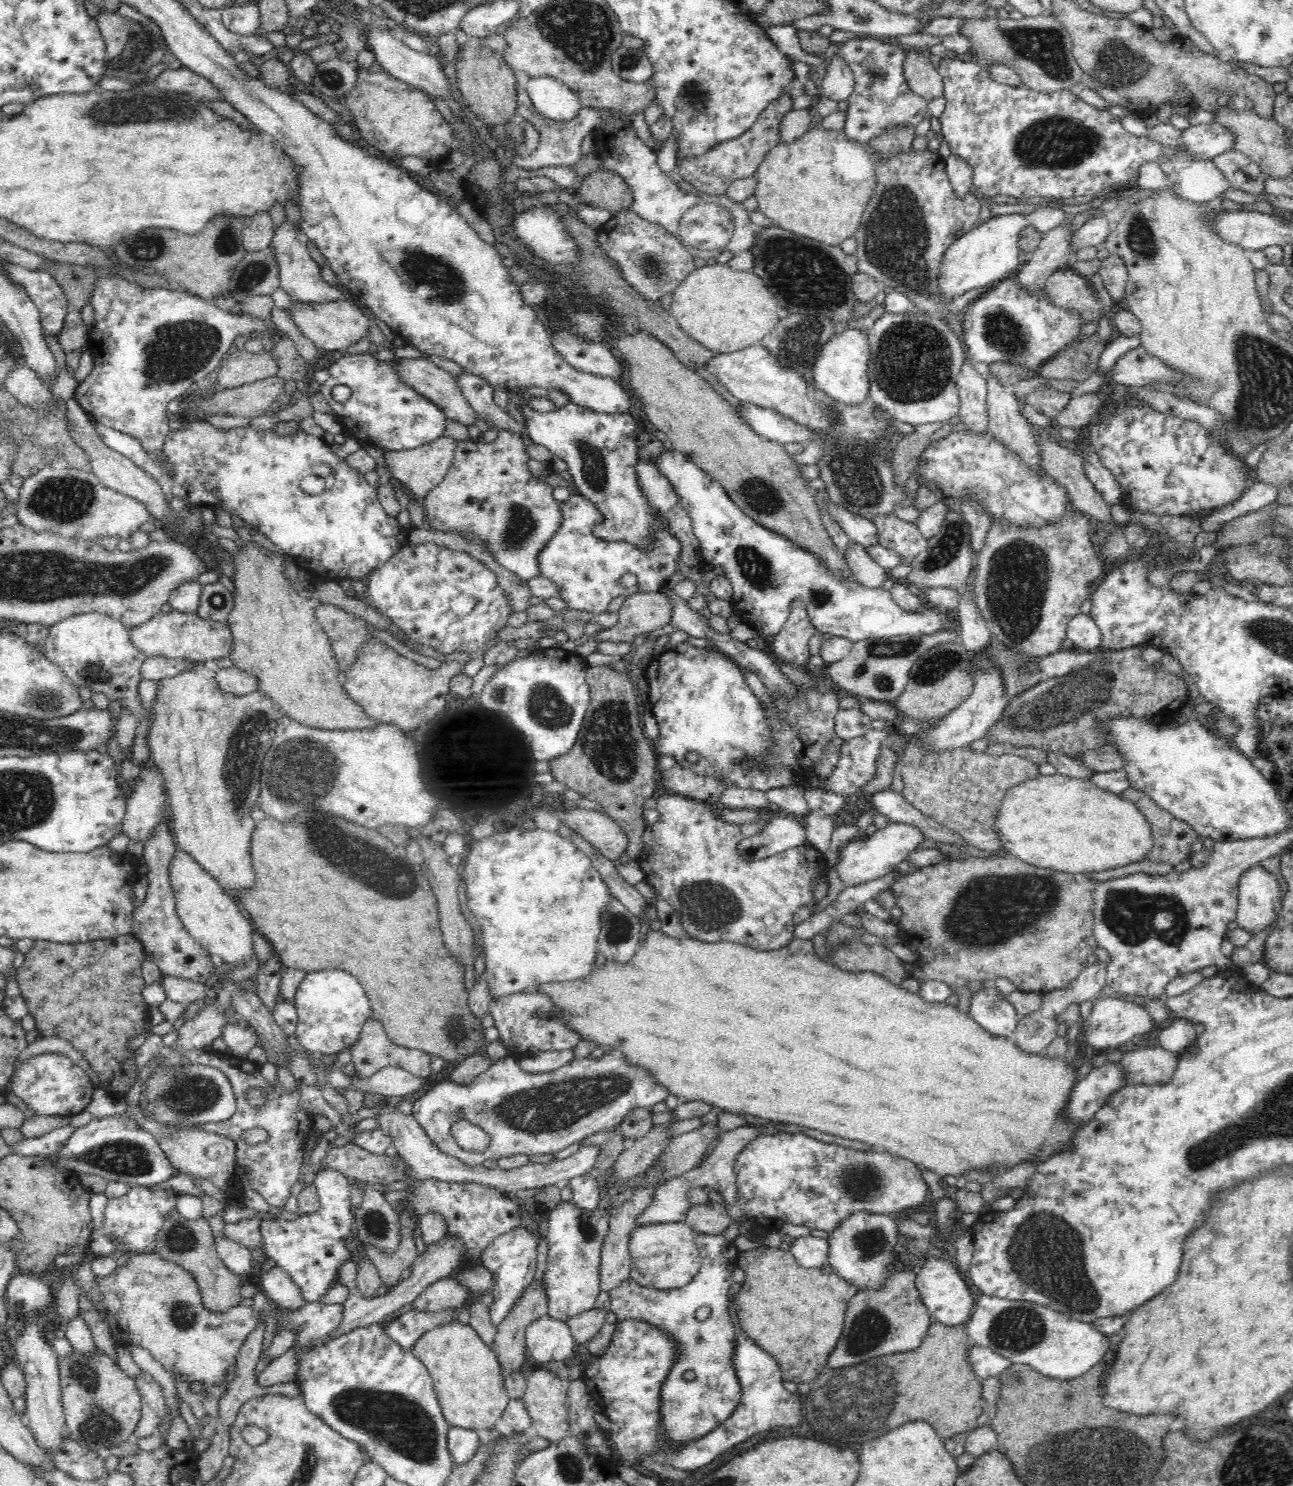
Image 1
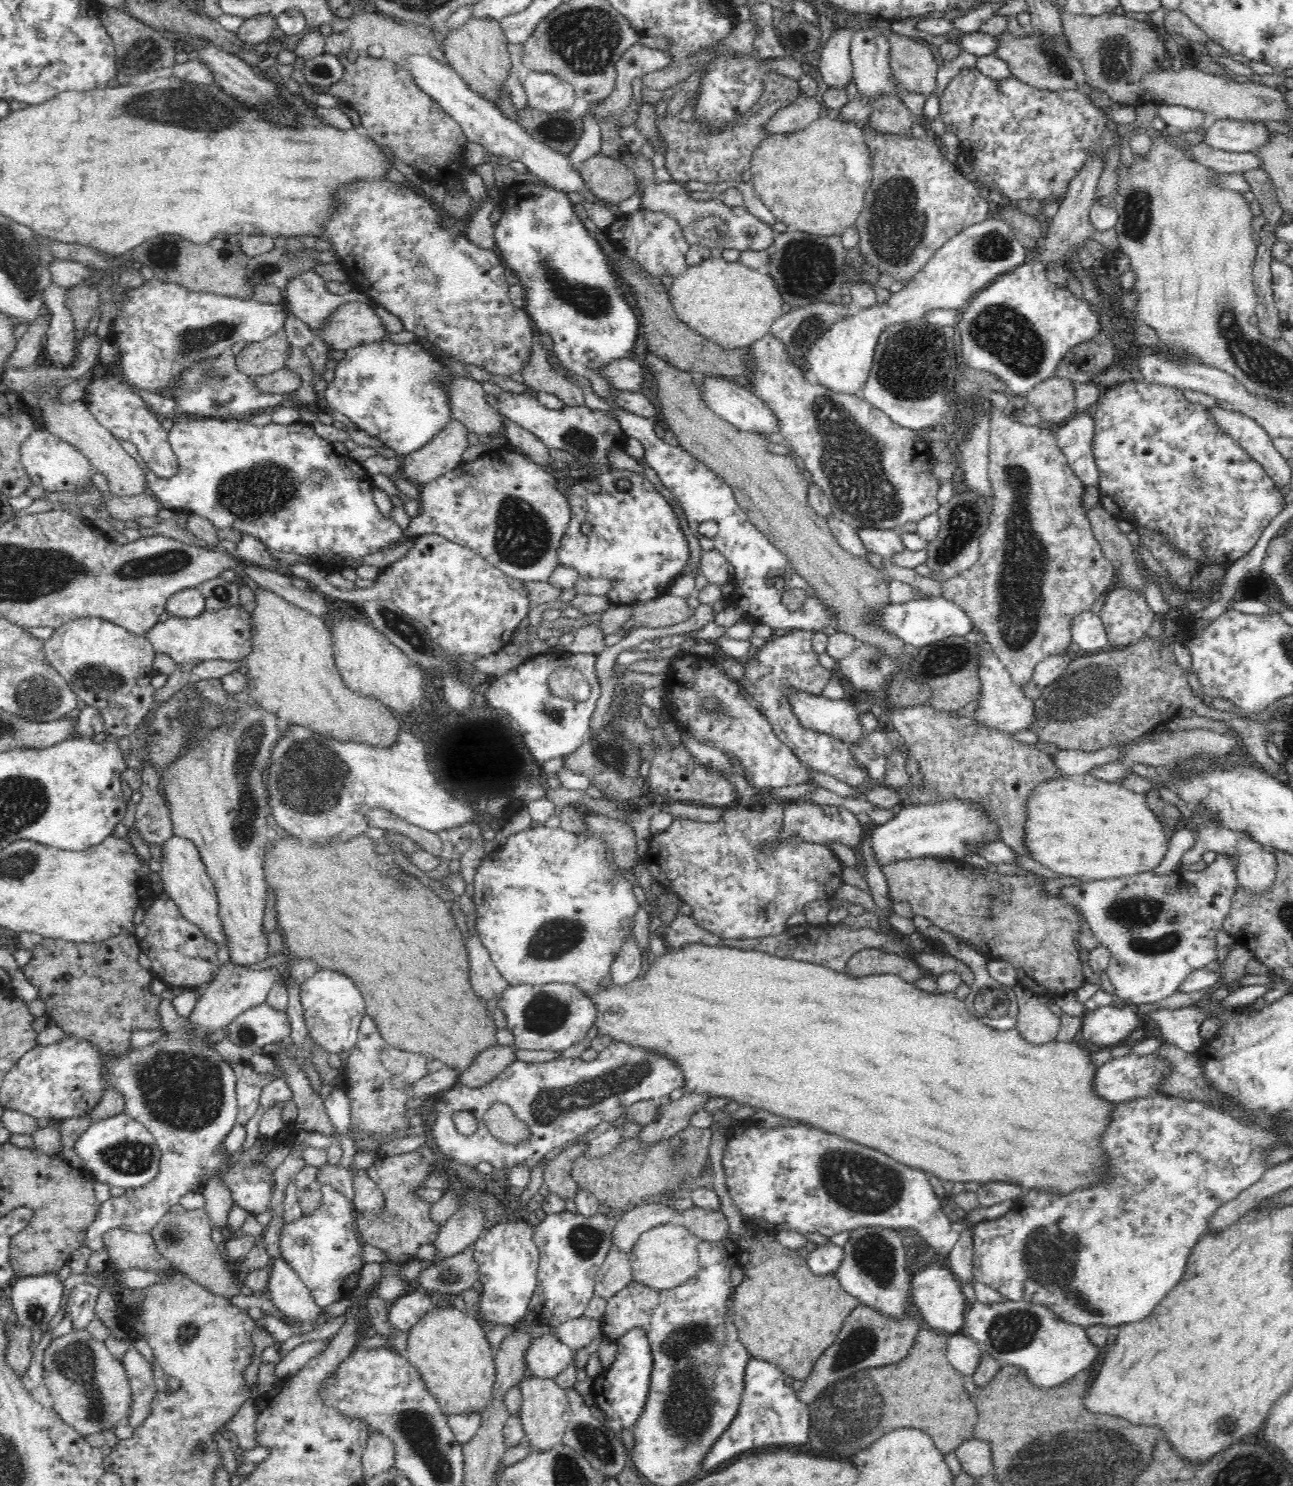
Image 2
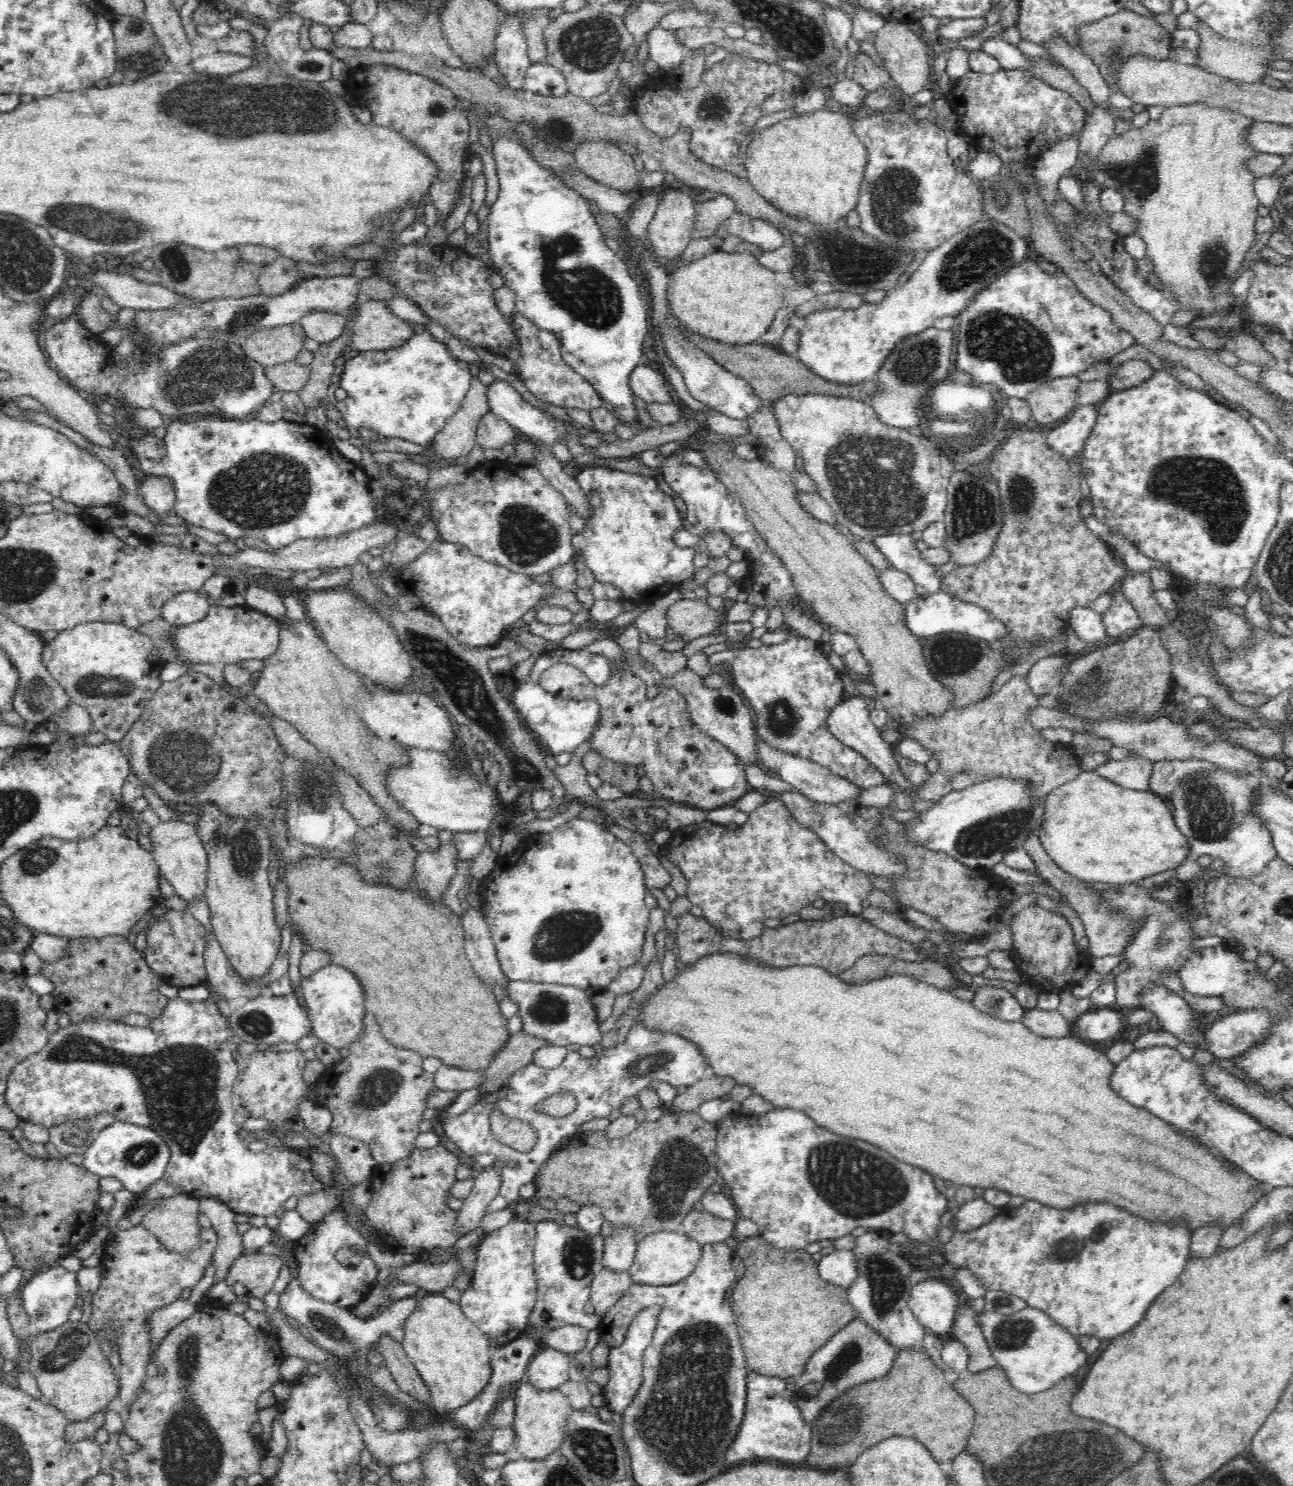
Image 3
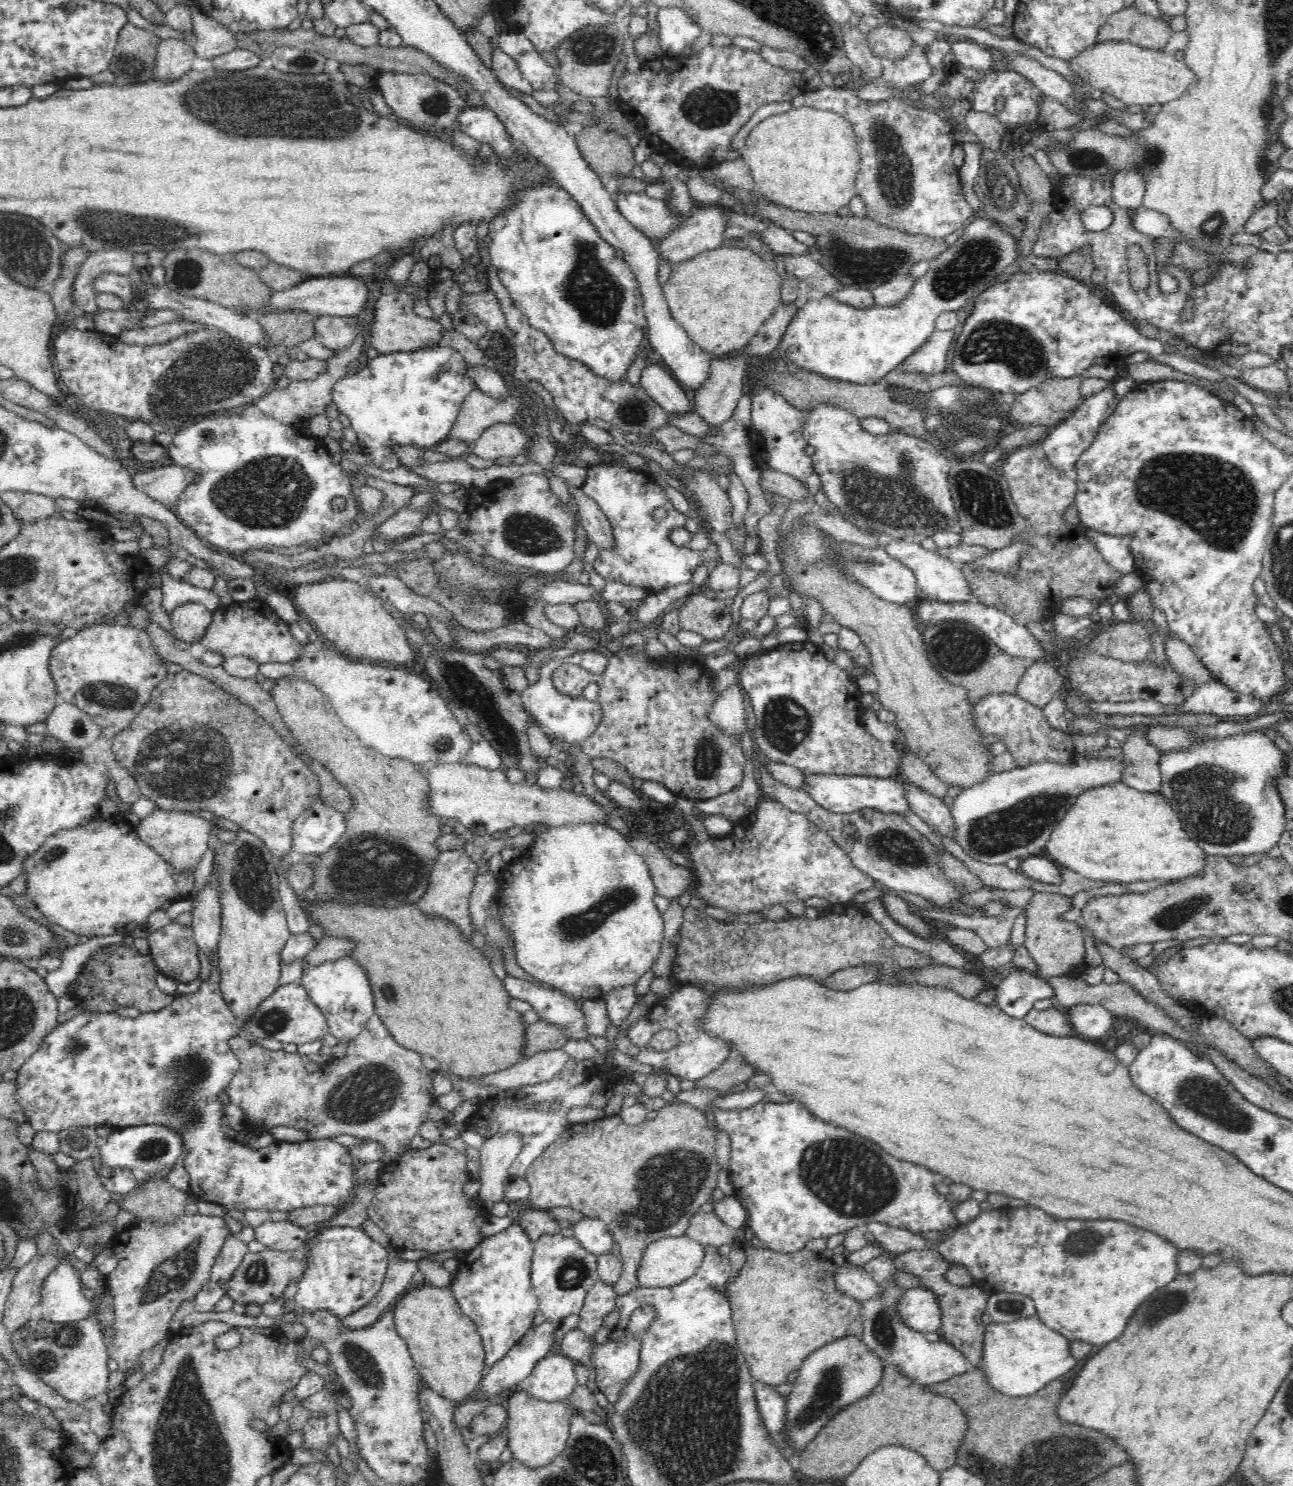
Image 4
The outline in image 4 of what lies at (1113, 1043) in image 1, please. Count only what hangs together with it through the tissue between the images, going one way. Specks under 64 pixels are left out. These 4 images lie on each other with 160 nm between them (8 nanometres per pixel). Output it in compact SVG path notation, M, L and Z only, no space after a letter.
M1076 1003L1064 1009L1078 1038L1094 1040L1112 1034L1113 1014L1104 1006L1092 1003Z

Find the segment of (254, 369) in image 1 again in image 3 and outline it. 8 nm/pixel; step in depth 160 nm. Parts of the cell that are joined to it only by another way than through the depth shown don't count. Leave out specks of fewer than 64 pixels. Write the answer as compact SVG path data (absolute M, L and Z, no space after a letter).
M300 321L259 328L247 336L243 350L258 363L271 367L291 360L304 348L306 331Z

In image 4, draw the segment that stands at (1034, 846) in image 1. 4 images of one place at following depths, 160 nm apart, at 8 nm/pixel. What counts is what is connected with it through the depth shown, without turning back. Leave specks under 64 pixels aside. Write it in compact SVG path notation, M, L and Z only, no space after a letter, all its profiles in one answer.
M1124 782L1092 788L1078 796L1066 820L1054 828L1044 854L1090 880L1131 883L1182 880L1206 868L1208 854L1187 834L1159 792L1140 792Z

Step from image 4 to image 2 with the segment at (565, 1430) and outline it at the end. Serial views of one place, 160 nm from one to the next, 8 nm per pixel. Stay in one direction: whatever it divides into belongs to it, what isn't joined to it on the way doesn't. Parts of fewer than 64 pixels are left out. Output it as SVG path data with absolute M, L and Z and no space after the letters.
M534 1376L524 1378L518 1385L523 1398L519 1422L522 1423L528 1448L532 1452L540 1453L562 1443L562 1435L565 1433L571 1412L566 1389L560 1388L555 1380L542 1380Z

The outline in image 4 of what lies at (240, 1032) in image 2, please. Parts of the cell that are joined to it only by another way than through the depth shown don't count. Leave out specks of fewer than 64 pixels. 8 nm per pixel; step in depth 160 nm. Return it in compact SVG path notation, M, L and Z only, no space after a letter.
M301 982L279 985L276 992L268 996L261 1006L258 1006L255 1016L243 1024L242 1028L256 1038L273 1038L283 1044L292 1043L294 1045L316 1042L330 1033L326 1015L310 998Z

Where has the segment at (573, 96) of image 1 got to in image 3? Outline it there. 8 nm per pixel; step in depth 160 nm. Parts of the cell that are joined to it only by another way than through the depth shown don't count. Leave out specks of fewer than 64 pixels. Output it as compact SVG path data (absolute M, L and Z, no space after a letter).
M548 62L531 63L523 89L540 96L560 97L569 93L563 74Z

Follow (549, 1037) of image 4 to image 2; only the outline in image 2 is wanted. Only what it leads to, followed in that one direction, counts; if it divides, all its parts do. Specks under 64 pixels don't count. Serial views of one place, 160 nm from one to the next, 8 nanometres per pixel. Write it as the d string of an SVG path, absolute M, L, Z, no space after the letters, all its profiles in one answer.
M496 1044L483 1051L475 1062L461 1072L460 1083L470 1088L482 1088L498 1079L508 1068L518 1061L518 1046Z

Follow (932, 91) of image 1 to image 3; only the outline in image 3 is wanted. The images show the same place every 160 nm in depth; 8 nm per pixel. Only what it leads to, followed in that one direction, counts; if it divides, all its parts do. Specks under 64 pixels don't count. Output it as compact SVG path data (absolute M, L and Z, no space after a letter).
M887 21L881 29L875 32L869 48L873 54L882 58L892 80L899 85L901 91L911 97L920 90L924 90L928 82L930 66L928 65L929 55L926 52L926 45L910 31L908 25L902 21Z

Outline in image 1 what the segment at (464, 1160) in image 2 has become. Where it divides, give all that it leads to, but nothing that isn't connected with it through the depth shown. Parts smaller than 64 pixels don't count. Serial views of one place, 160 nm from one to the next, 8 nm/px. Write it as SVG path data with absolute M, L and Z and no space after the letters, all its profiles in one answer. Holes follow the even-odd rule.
M606 1049L606 1054L597 1060L589 1057L574 1058L565 1066L540 1074L523 1070L512 1056L506 1055L490 1070L475 1078L470 1085L446 1080L432 1086L429 1092L414 1102L412 1116L443 1153L455 1156L469 1166L476 1166L482 1165L486 1159L498 1160L518 1154L545 1157L558 1154L560 1150L582 1141L591 1134L618 1127L628 1112L634 1108L652 1108L655 1104L665 1102L670 1094L669 1088L660 1083L652 1070L633 1066L622 1050ZM460 1119L474 1122L489 1134L487 1147L472 1151L456 1143L451 1133L451 1126Z

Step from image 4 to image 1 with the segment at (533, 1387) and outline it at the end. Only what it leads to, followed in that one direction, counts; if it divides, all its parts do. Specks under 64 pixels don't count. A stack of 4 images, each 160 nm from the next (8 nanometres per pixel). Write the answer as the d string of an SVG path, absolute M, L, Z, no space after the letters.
M550 1315L542 1316L526 1328L528 1352L540 1366L548 1362L568 1362L574 1356L576 1343L565 1322L554 1320Z

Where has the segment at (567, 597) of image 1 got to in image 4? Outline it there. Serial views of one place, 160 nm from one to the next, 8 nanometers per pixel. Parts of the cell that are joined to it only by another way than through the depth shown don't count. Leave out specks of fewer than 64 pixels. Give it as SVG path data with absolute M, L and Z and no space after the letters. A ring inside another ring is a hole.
M589 465L586 469L587 476L582 489L596 501L600 510L608 517L616 539L617 548L614 551L600 551L592 565L604 580L646 588L651 594L667 587L691 582L694 570L700 564L714 558L719 559L711 541L710 548L705 553L688 547L679 548L674 544L670 539L670 532L674 528L691 526L691 523L682 512L674 508L666 493L649 474L628 469L626 465ZM662 506L666 508L666 518L656 520L654 512Z

